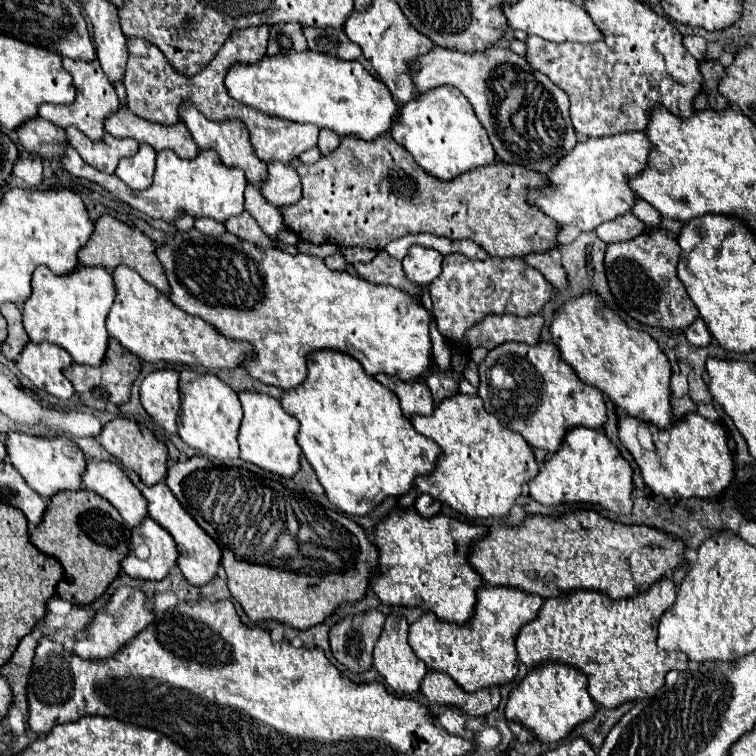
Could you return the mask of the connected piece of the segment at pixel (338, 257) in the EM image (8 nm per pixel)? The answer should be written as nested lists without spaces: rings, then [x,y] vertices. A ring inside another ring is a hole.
[[[335,254],[335,256],[325,258],[325,264],[327,264],[327,268],[331,268],[331,270],[347,270],[347,266],[351,266],[351,264],[345,260],[343,254]]]

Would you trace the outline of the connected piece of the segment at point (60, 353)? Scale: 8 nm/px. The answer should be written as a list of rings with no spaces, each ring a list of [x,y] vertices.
[[[29,342],[15,364],[19,372],[27,376],[39,390],[45,390],[61,400],[69,400],[75,394],[71,382],[63,374],[63,370],[71,366],[73,360],[57,344]]]

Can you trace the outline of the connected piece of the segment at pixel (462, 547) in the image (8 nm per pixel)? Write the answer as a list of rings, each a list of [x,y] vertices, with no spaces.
[[[395,508],[375,530],[379,548],[379,576],[371,580],[373,592],[383,604],[417,606],[433,612],[439,620],[465,624],[475,616],[477,590],[483,578],[469,566],[467,556],[477,540],[485,538],[489,528],[467,526],[461,520],[449,520],[443,514],[421,518],[413,508]]]

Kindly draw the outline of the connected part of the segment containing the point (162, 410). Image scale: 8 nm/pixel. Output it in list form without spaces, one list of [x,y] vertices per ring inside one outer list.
[[[173,368],[151,372],[141,382],[141,404],[161,428],[177,434],[177,414],[181,404],[179,372]]]

